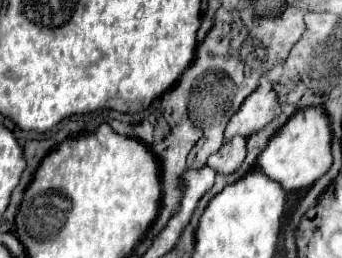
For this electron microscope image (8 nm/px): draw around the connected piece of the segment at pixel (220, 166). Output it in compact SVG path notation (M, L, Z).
M235 137L229 143L225 143L215 155L211 155L207 165L217 173L229 175L243 163L243 159L245 159L245 141L243 137Z

